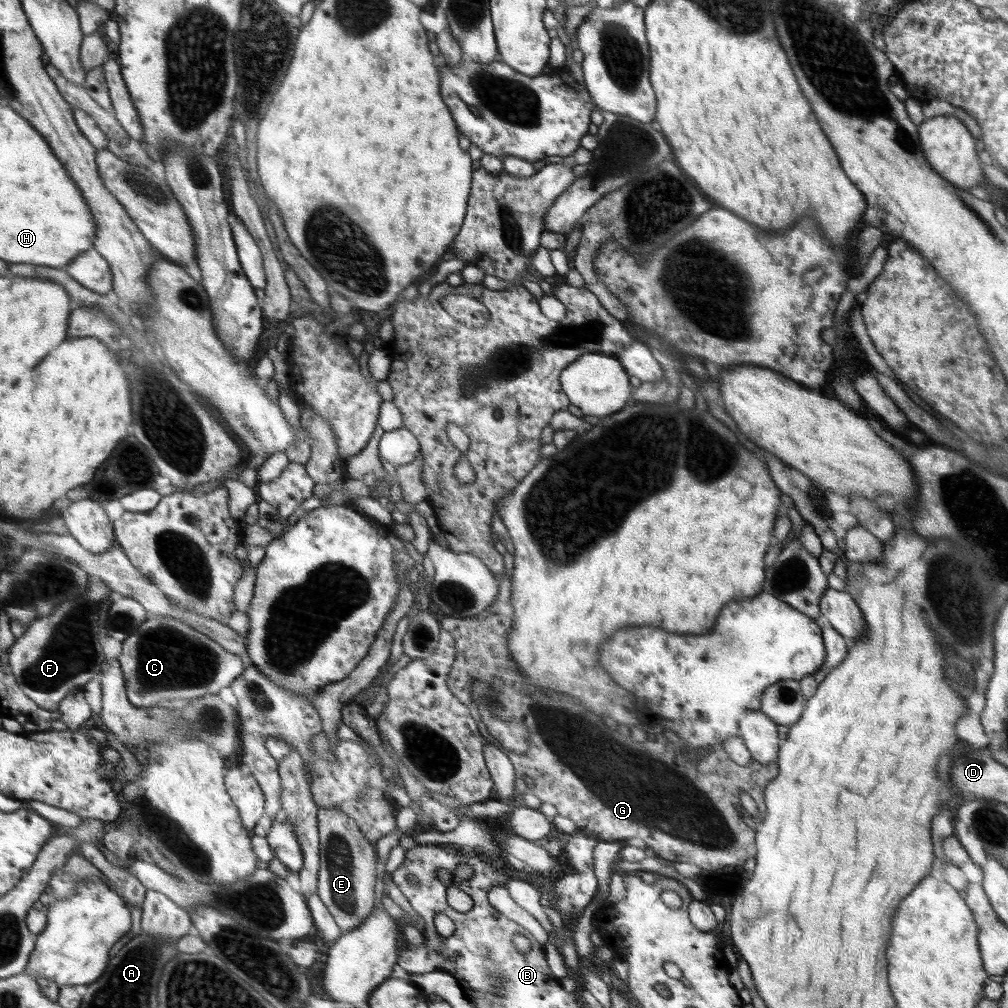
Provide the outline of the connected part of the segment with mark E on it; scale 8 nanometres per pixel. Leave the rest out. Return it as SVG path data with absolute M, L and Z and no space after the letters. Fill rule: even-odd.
M336 808L317 810L319 871L317 893L342 933L358 929L374 908L376 847L360 832L356 822Z

